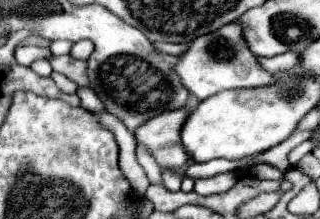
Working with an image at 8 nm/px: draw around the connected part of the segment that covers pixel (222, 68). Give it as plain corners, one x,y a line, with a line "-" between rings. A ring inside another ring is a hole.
231,22
211,34
205,34
201,38
195,38
189,44
189,50
179,56
179,62
175,64
175,72
179,74
183,86
199,100
205,100
213,94
219,94
223,90
235,90
235,88
263,88
269,84
275,84
275,78
265,72
255,56
249,52
249,48
243,42
243,36
239,32
241,28

